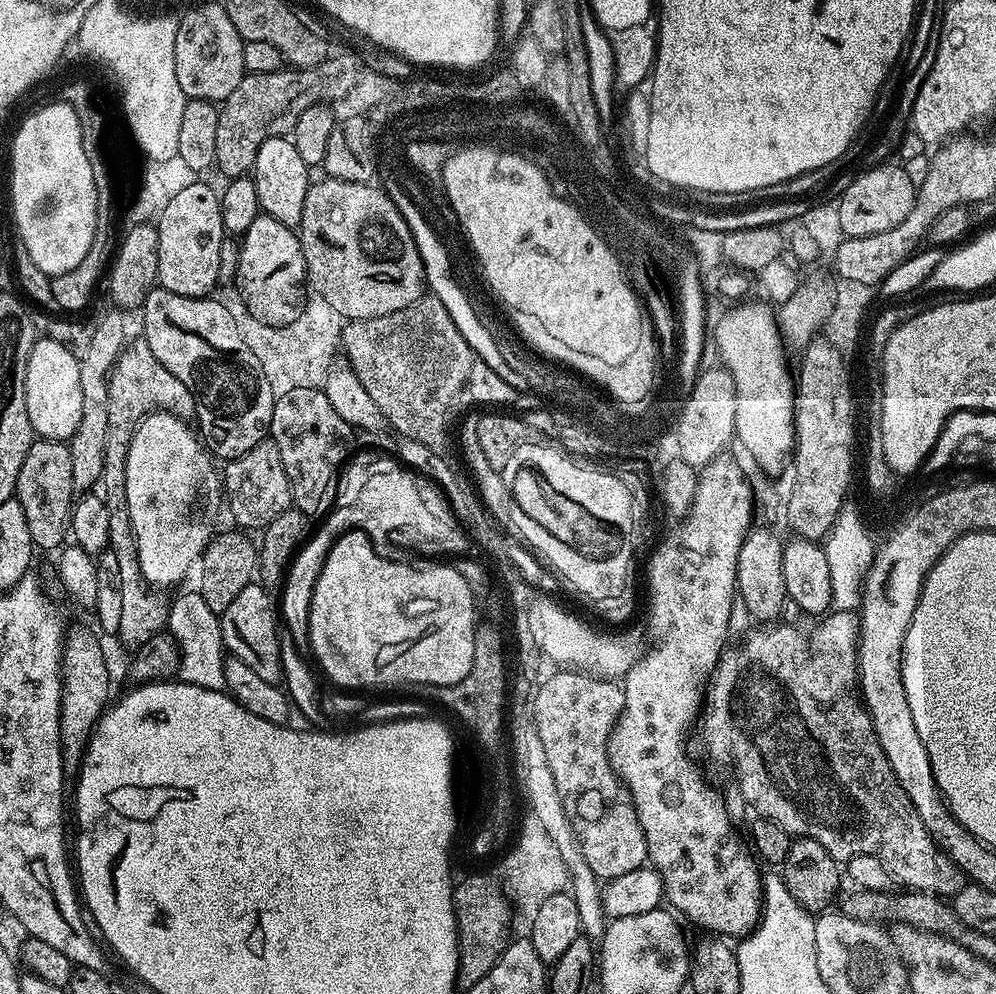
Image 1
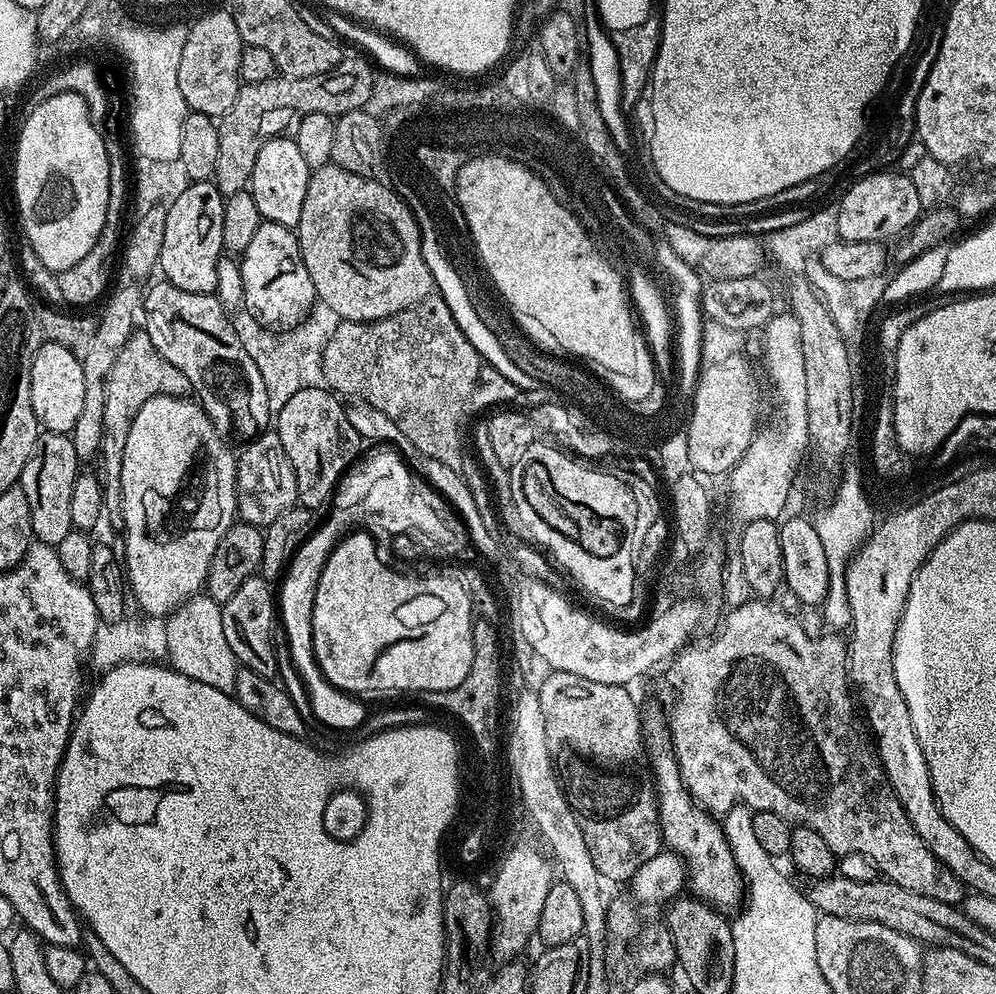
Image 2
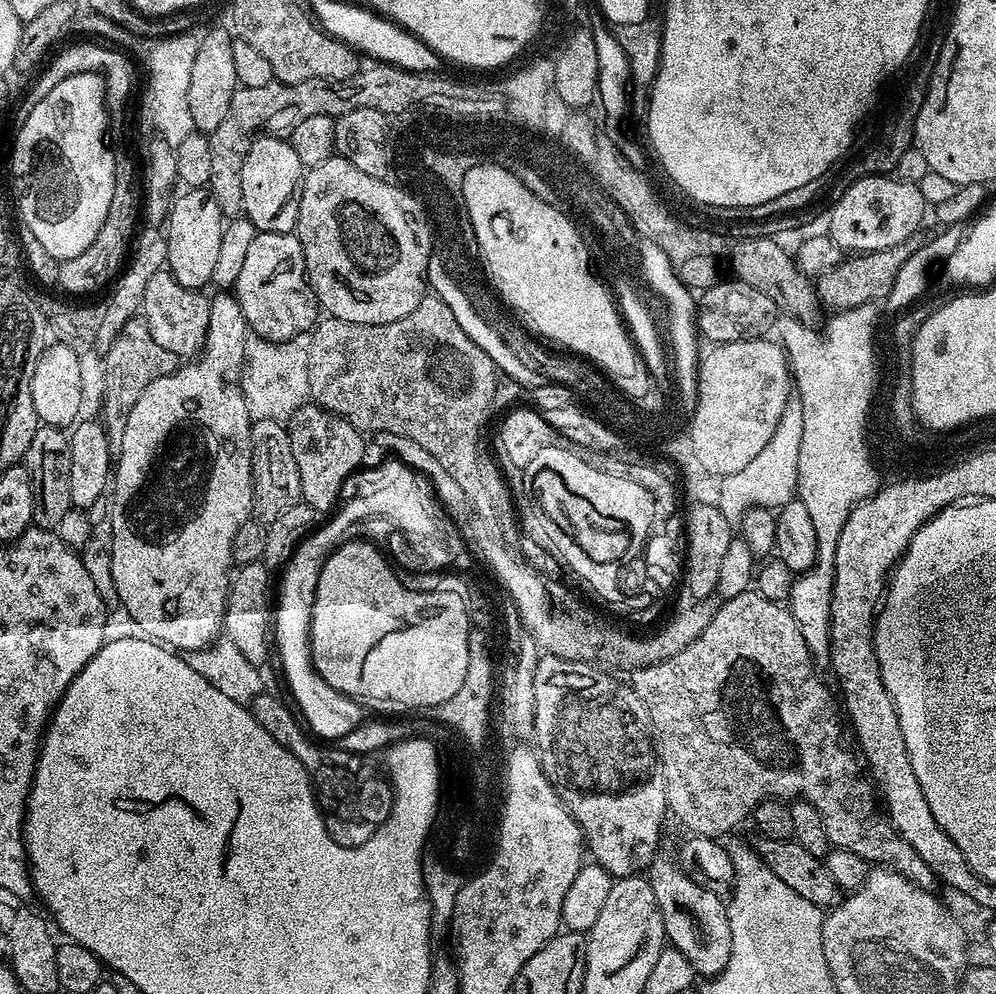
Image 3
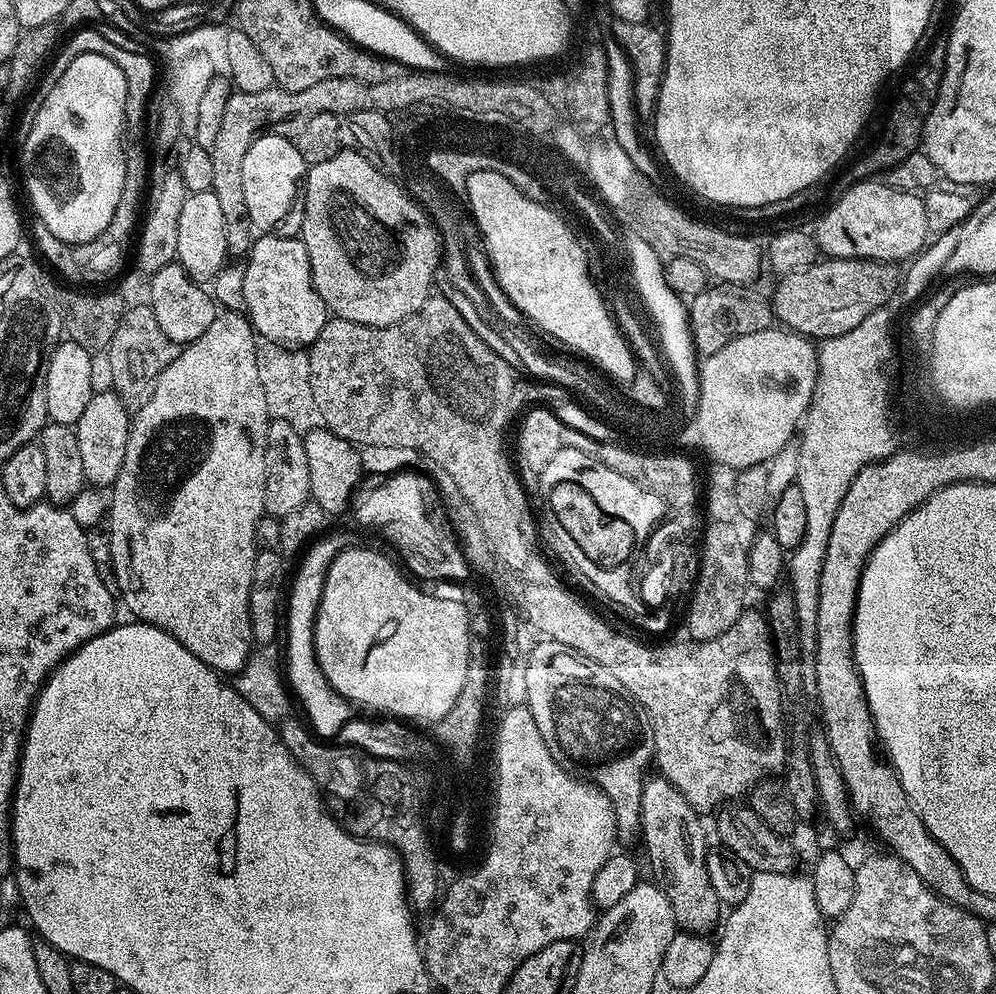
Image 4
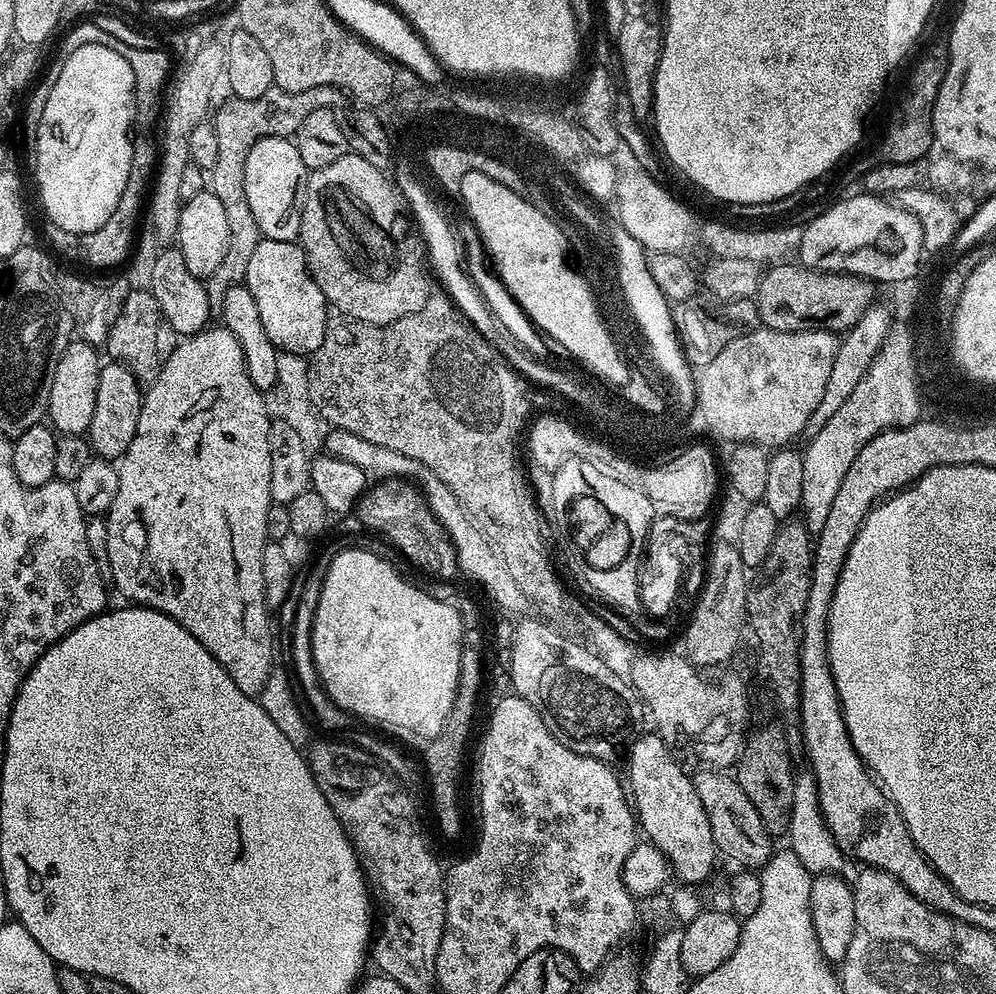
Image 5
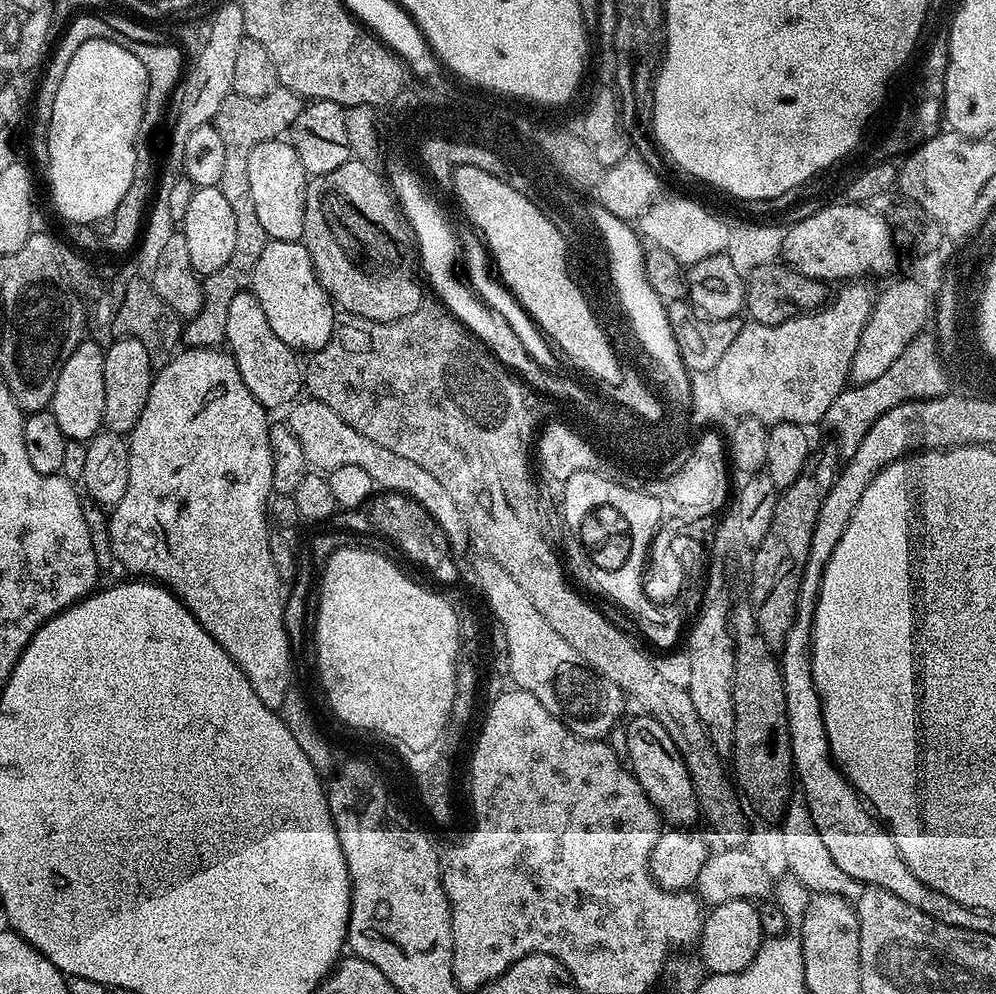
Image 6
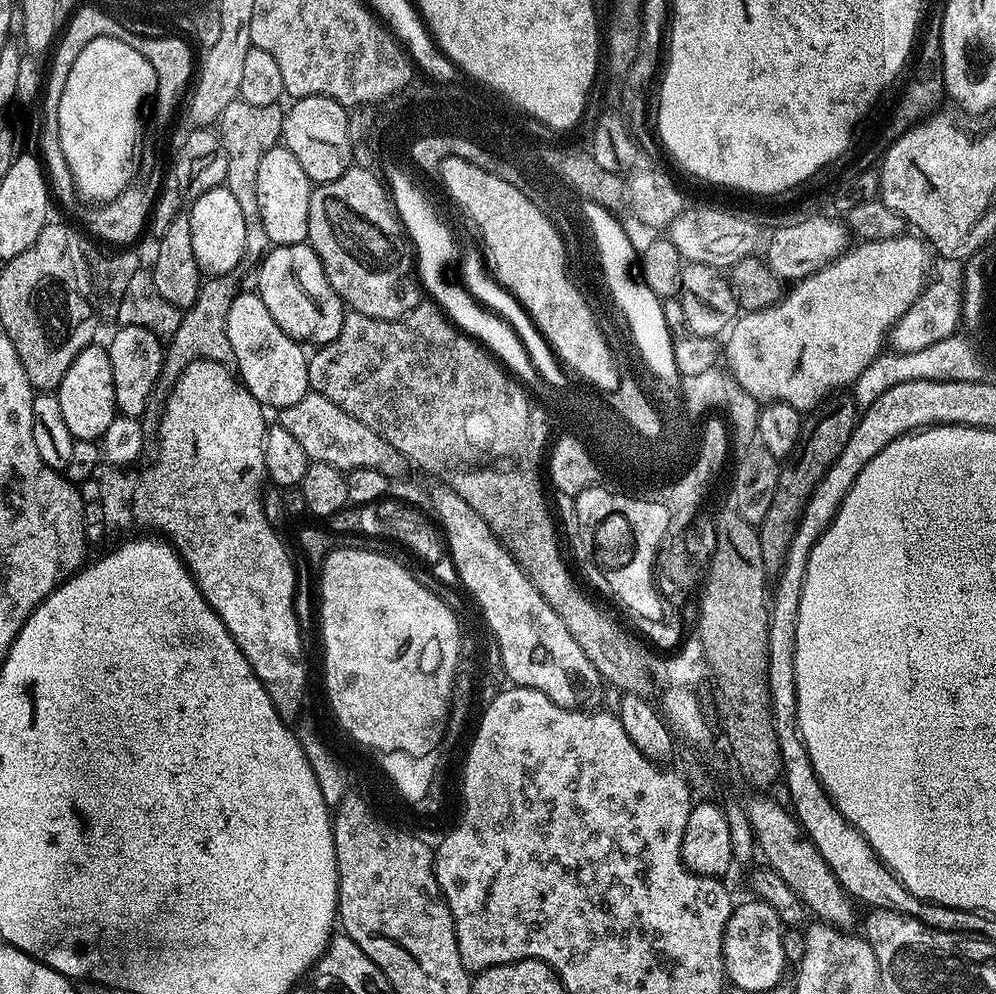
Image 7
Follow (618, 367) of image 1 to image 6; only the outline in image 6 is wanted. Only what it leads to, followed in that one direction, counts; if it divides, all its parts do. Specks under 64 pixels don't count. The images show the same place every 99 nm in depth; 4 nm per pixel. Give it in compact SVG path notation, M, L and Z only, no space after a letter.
M458 168L454 174L454 190L463 215L482 237L490 253L500 283L515 296L544 336L561 353L564 351L579 371L598 374L603 380L616 380L612 352L608 352L602 332L596 332L599 322L588 316L580 292L565 276L564 248L560 246L560 236L552 232L552 224L548 224L528 200L520 200L512 188L496 184L492 176L476 172L476 168Z

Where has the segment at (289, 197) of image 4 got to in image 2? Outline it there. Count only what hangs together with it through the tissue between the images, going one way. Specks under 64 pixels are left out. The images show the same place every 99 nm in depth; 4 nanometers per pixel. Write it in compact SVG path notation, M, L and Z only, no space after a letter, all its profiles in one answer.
M280 134L276 139L265 142L262 150L258 150L258 158L254 158L254 170L250 181L254 206L258 206L261 221L281 224L295 230L302 218L302 202L306 202L309 175L306 158L302 158L295 139Z

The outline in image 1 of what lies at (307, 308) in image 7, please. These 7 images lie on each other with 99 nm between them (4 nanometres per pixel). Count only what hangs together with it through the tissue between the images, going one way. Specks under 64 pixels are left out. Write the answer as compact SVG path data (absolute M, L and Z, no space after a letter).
M261 214L250 222L239 244L240 257L234 260L235 282L241 290L246 309L258 322L294 322L302 311L298 301L306 288L304 251L299 235L282 226L282 222Z

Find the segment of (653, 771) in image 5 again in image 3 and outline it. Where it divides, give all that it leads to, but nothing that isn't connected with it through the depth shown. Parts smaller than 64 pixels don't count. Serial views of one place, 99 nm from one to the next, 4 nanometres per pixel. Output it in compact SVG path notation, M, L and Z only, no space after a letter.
M657 854L652 863L646 869L646 879L653 888L654 896L658 902L658 910L661 911L664 923L667 943L680 951L690 962L693 973L697 977L715 978L715 976L730 962L730 918L728 917L728 905L722 899L719 891L712 891L708 887L693 880L688 872L683 870L678 859L665 854Z

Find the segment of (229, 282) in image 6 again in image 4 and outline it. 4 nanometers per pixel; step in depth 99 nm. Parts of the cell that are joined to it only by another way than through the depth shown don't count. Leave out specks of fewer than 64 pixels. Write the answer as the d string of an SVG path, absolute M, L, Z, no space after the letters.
M326 78L326 82L306 86L306 90L297 92L287 92L282 87L273 86L270 90L258 90L258 94L233 91L229 95L218 138L214 138L214 146L210 149L213 162L210 191L218 198L222 219L226 222L229 257L247 257L254 239L250 214L246 210L246 197L242 194L242 162L246 159L246 150L250 150L259 136L288 136L299 132L302 125L314 118L316 110L326 108L326 98L346 98L346 92L354 92L352 88L356 88L354 78Z

